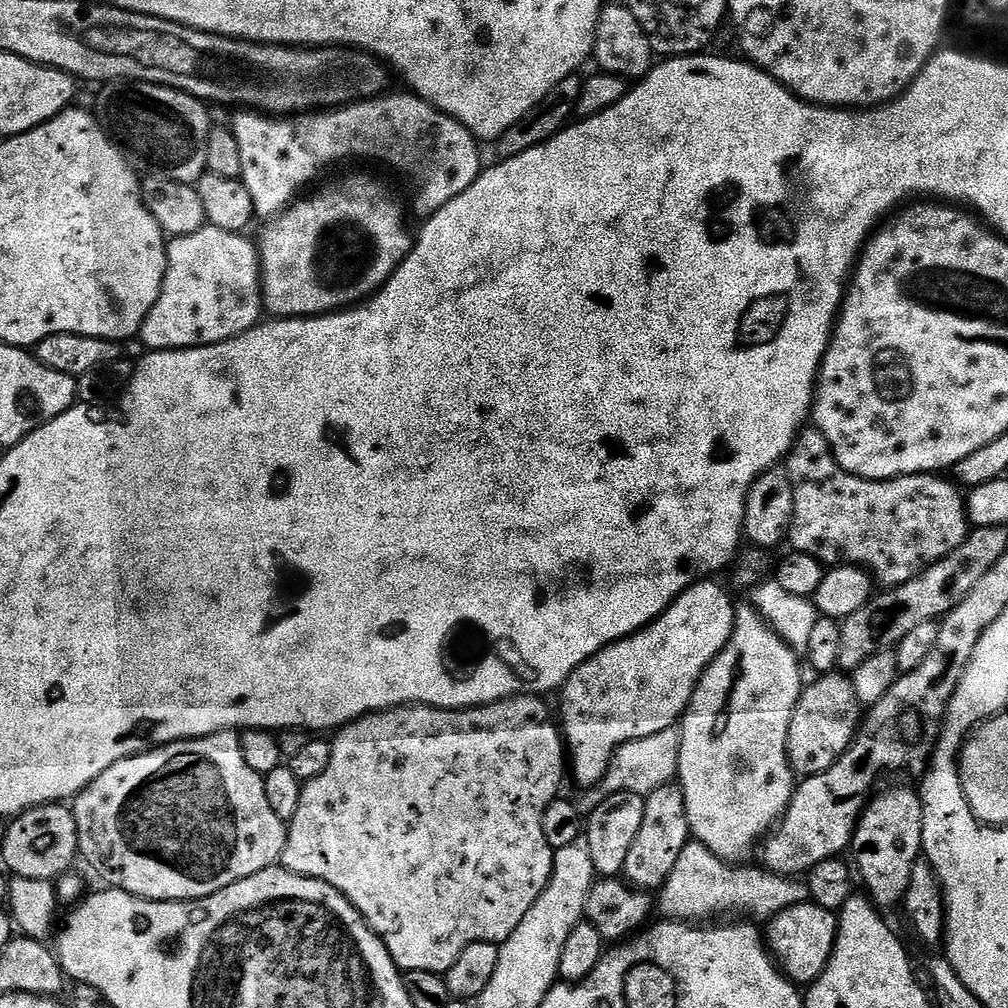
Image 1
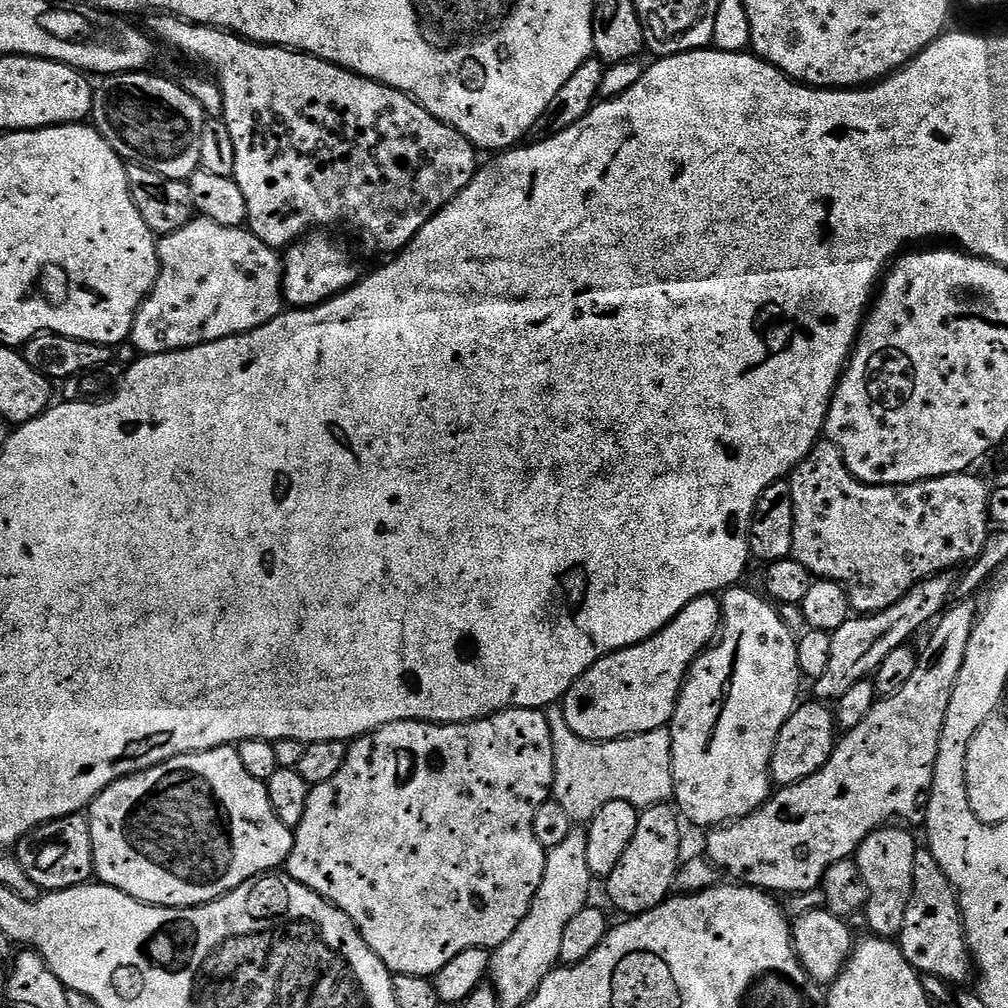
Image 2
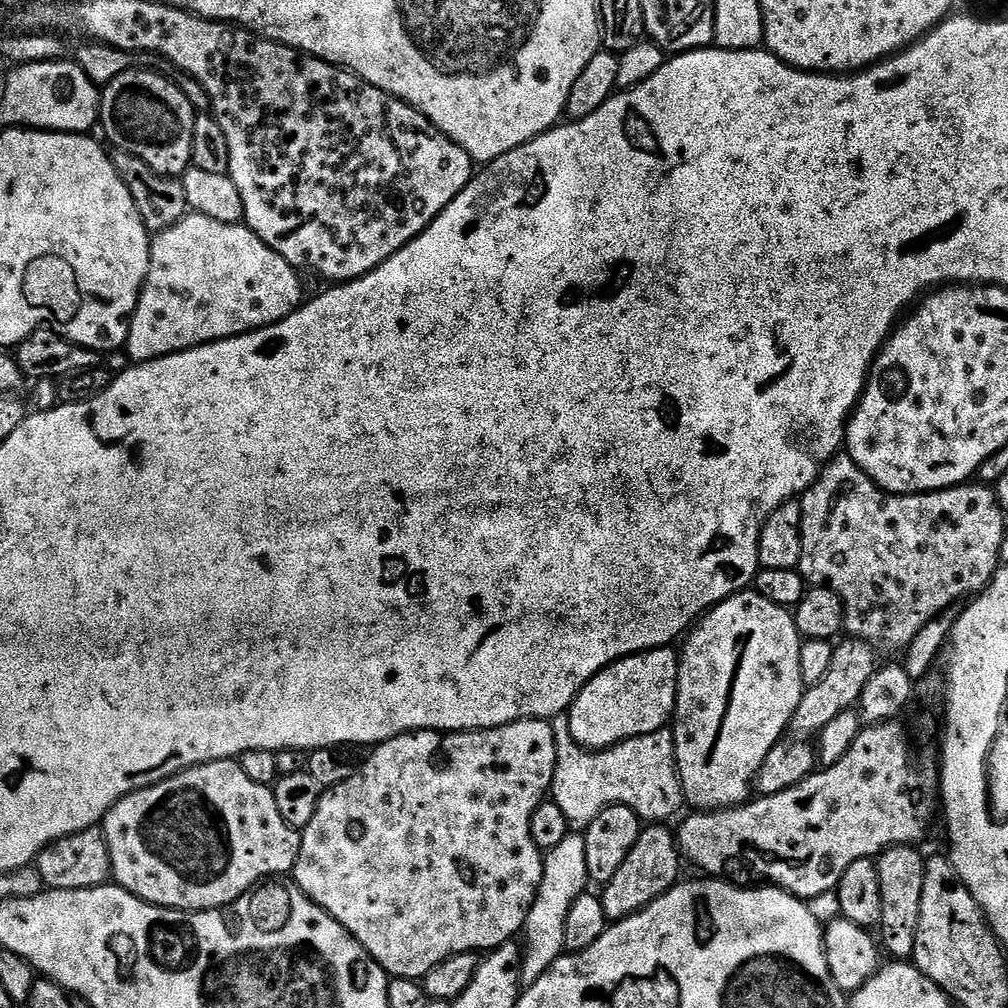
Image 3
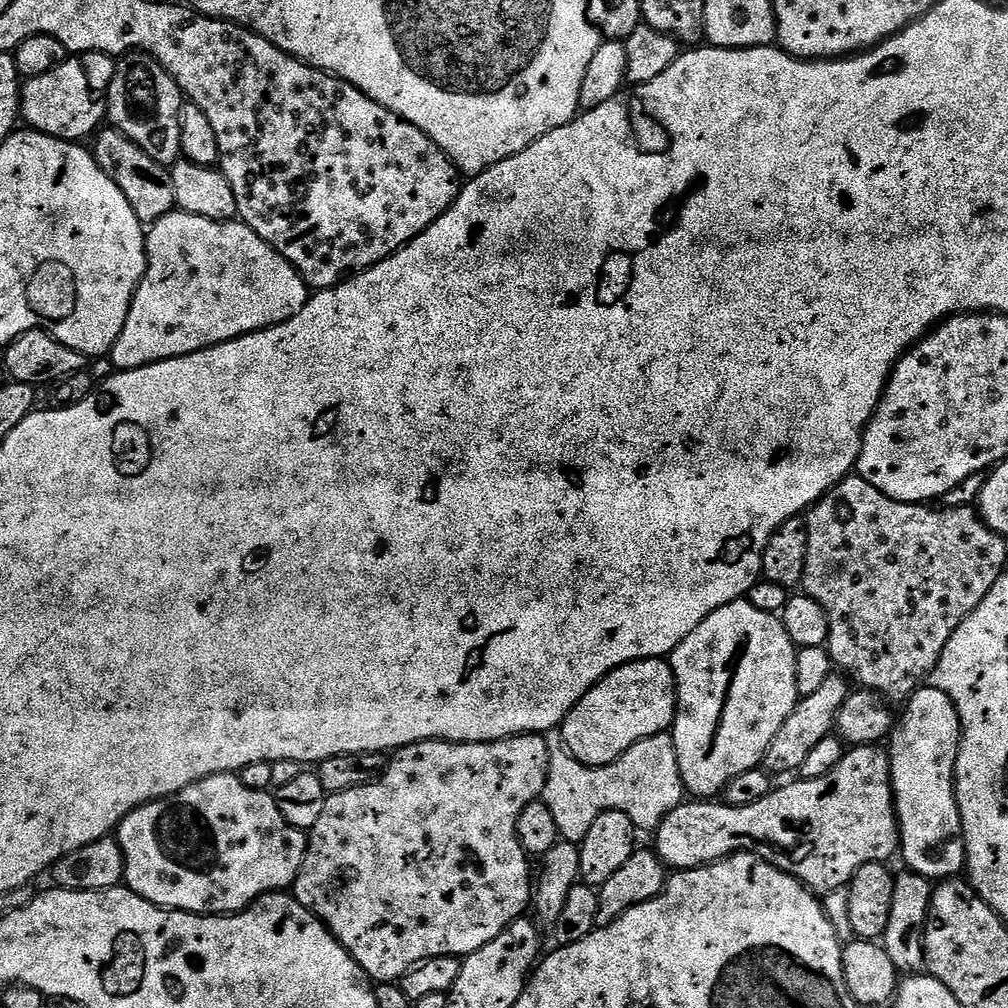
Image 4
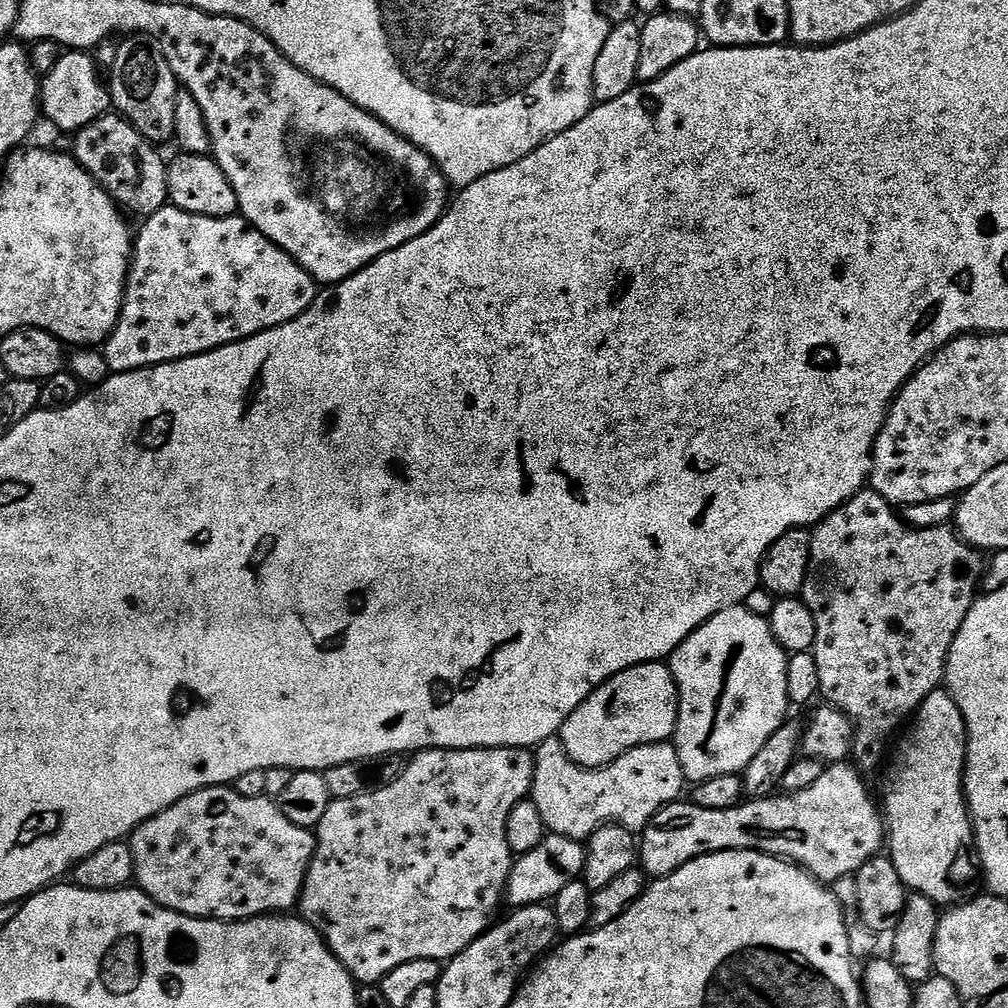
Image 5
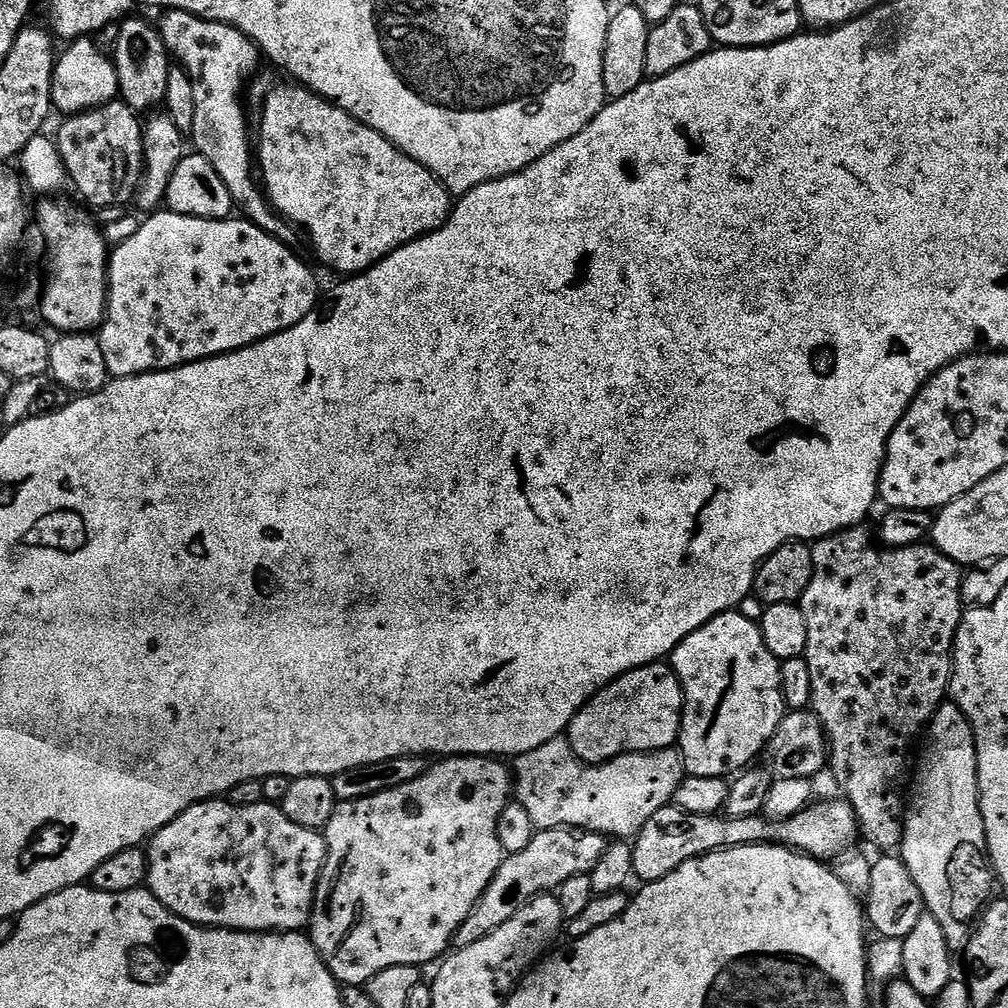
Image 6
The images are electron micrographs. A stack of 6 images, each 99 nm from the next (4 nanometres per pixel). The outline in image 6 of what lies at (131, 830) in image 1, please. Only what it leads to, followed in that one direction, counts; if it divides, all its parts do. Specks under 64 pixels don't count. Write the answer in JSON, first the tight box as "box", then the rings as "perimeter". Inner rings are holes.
{"box":[146,798,328,932],"perimeter":[[[213,798],[201,800],[199,804],[190,806],[185,812],[178,814],[174,822],[162,826],[162,830],[158,830],[147,841],[146,851],[148,853],[147,891],[152,892],[154,898],[158,898],[158,902],[162,902],[162,906],[169,908],[175,916],[189,920],[191,924],[203,924],[210,928],[233,928],[236,932],[299,932],[307,929],[312,919],[316,883],[328,847],[325,846],[324,837],[317,829],[290,822],[290,818],[286,818],[286,814],[277,805],[265,802],[254,806],[238,806],[231,804],[227,798]]]}

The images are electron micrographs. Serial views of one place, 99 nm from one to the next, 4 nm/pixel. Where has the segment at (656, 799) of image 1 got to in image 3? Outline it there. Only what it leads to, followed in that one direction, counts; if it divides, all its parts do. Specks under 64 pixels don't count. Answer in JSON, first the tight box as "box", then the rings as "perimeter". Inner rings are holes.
{"box":[602,822,682,921],"perimeter":[[[660,822],[641,827],[638,842],[634,842],[634,850],[630,850],[630,854],[626,854],[626,862],[618,866],[618,874],[614,874],[614,878],[603,885],[602,899],[609,921],[625,920],[669,892],[681,879],[680,864],[682,853],[673,829],[671,832],[668,826]]]}

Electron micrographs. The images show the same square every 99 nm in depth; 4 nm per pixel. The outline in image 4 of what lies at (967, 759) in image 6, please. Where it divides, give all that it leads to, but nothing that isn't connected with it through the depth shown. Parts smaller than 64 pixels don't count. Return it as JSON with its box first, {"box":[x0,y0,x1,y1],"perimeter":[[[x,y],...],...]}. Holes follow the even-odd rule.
{"box":[886,686,968,882],"perimeter":[[[921,686],[908,697],[903,705],[904,713],[899,713],[898,719],[895,721],[894,727],[890,733],[890,739],[886,744],[888,753],[888,761],[890,762],[890,774],[892,775],[892,801],[896,804],[896,820],[900,824],[900,846],[899,855],[904,855],[904,860],[911,871],[917,872],[920,876],[925,876],[927,880],[939,882],[942,880],[951,880],[959,877],[965,871],[968,855],[966,854],[966,846],[964,845],[964,831],[962,830],[962,814],[958,810],[958,798],[956,797],[956,763],[958,762],[958,750],[960,749],[960,715],[954,706],[954,702],[950,702],[950,698],[946,694],[942,694],[942,690],[931,686]]]}

